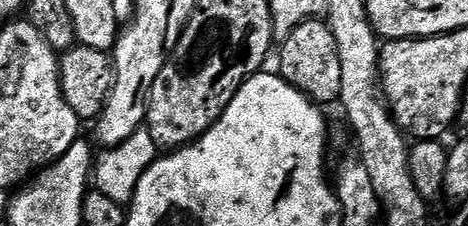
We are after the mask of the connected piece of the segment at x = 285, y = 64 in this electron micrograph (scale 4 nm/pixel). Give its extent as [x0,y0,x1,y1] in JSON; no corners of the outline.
[280,18,343,106]

